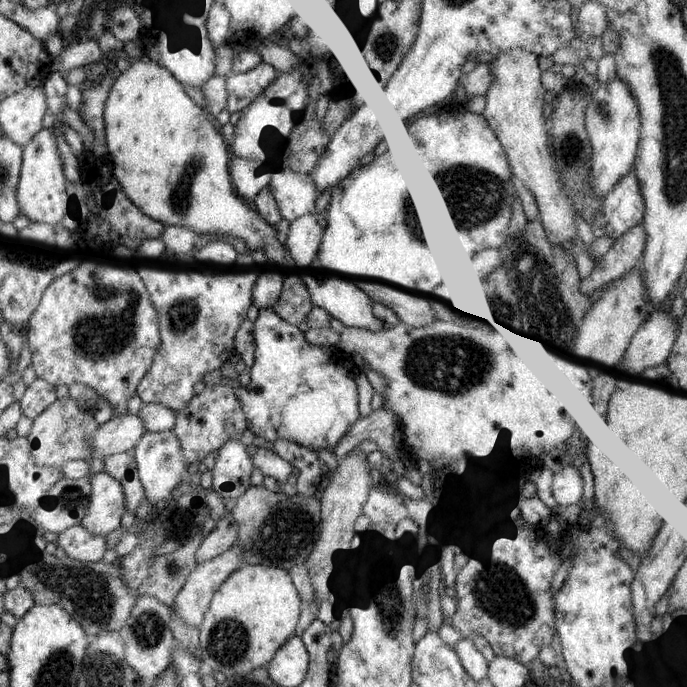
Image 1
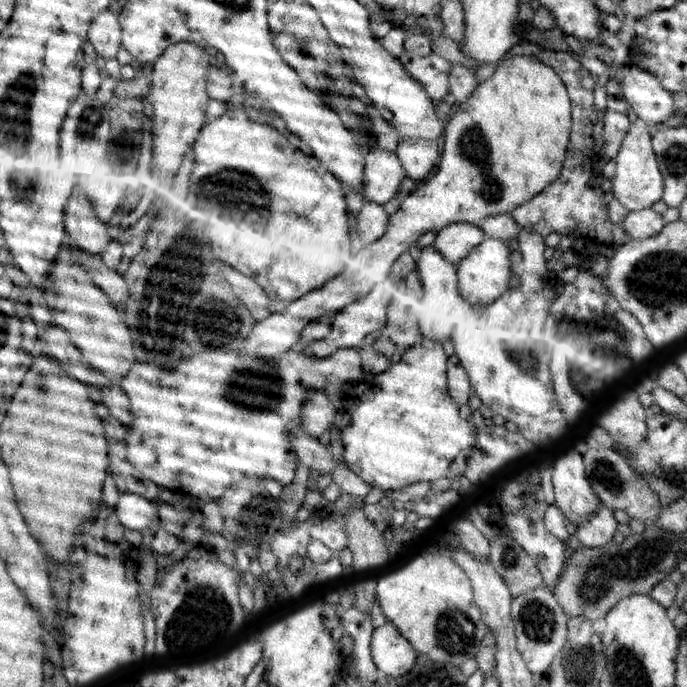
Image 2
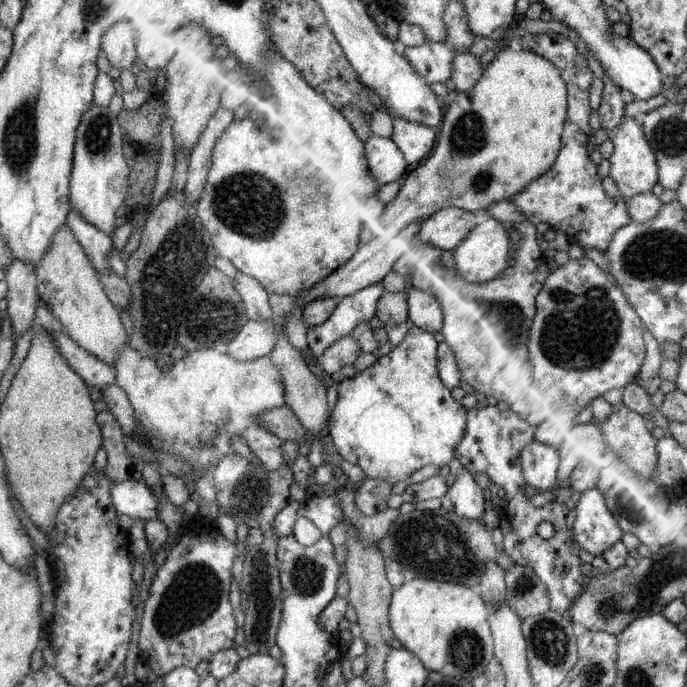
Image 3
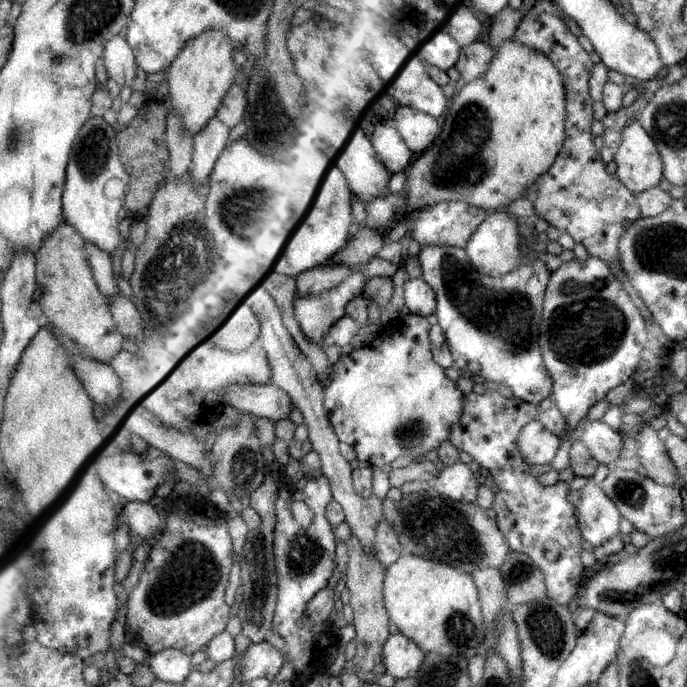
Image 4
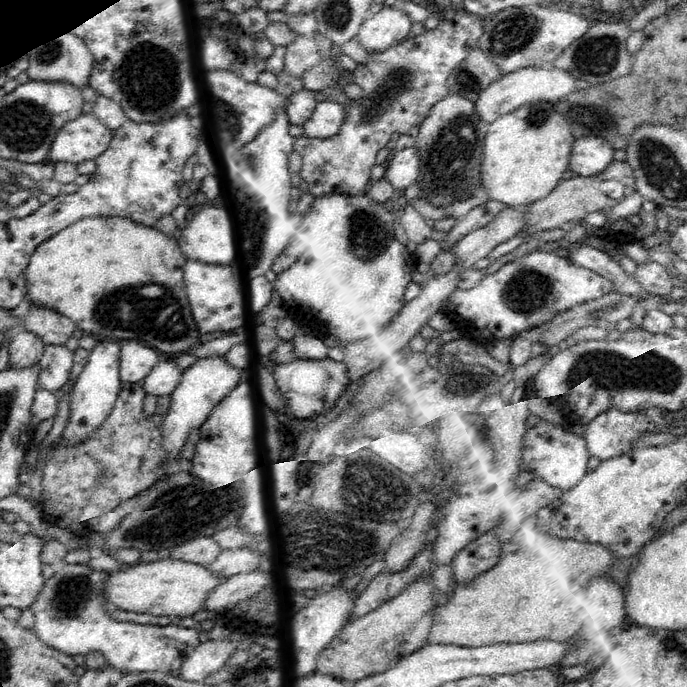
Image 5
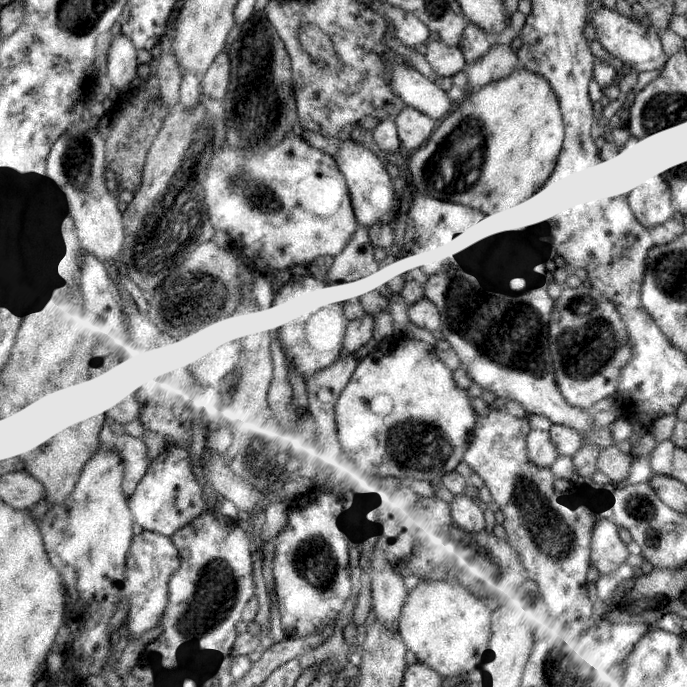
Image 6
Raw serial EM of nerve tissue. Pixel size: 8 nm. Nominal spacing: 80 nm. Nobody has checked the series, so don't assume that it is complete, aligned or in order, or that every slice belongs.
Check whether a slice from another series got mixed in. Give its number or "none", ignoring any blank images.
none

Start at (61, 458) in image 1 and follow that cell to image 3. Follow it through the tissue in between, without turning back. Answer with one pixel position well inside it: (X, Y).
(624, 430)

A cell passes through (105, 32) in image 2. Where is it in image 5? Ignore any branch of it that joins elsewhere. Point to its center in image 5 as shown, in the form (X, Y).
(209, 656)

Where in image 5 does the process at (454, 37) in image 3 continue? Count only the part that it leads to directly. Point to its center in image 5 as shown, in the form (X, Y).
(27, 349)

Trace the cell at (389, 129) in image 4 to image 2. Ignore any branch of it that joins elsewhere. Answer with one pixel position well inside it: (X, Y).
(383, 175)

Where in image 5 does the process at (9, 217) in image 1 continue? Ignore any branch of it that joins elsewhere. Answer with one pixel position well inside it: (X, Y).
(20, 128)

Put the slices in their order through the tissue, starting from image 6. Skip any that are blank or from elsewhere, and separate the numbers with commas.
6, 5, 4, 3, 2, 1

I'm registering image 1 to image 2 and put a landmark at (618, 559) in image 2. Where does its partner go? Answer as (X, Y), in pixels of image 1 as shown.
(58, 574)

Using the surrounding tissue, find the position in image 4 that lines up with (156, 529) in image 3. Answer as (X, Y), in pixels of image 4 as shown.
(145, 508)

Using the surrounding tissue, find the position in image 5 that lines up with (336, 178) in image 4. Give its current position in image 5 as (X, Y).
(222, 413)

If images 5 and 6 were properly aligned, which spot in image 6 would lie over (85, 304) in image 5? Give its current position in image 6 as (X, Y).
(485, 106)

